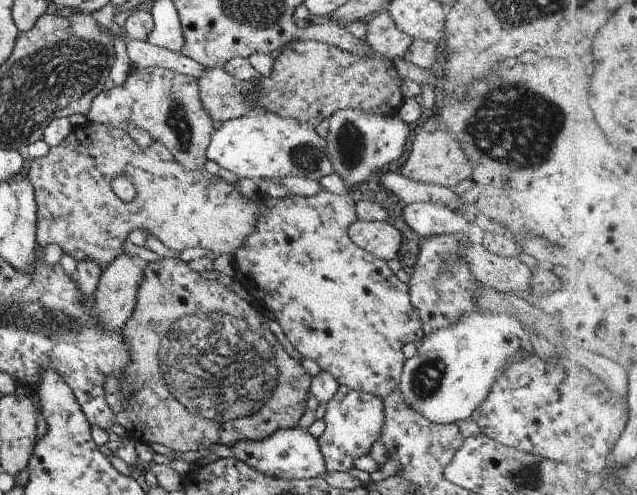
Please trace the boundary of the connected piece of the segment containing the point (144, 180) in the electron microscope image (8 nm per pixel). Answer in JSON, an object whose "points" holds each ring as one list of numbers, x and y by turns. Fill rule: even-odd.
{"points":[[87,124,82,126,72,127,72,131,57,145,51,147,45,156,32,160,30,168,27,172,27,180,31,182,32,193,35,198,35,241,36,245,43,248,48,243,56,243,62,250,62,255,70,255,73,259,76,259,77,263,80,260,89,259,95,261,101,269,104,269,117,255,122,253,122,242,126,239,126,235,134,229,147,230,151,235,154,235,160,243,163,243,164,247,167,247,170,251,182,251,186,247,200,247,204,250,212,251,215,255,221,253,230,253,231,255,243,244,243,241,253,232,257,218,262,216,267,209,263,204,264,196,259,193,254,197,247,199,241,193,237,185,224,182,222,178,218,179,214,177,214,174,210,175,209,172,204,173,198,170,189,170,182,167,174,158,173,155,161,144,154,142,150,147,145,150,140,150,136,147,134,142,130,139,126,132,119,130,118,128,112,128,109,125],[127,175,131,178,132,185,135,185,136,195,132,201,128,203,122,203,120,199,110,191,110,181,115,177]]}

